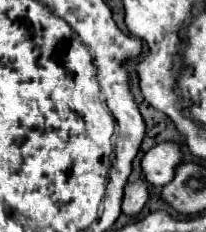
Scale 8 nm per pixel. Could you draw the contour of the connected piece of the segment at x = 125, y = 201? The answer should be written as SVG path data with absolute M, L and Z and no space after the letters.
M138 180L134 184L128 184L124 188L124 198L122 198L122 214L126 216L138 216L144 204L148 202L148 184L144 180Z

